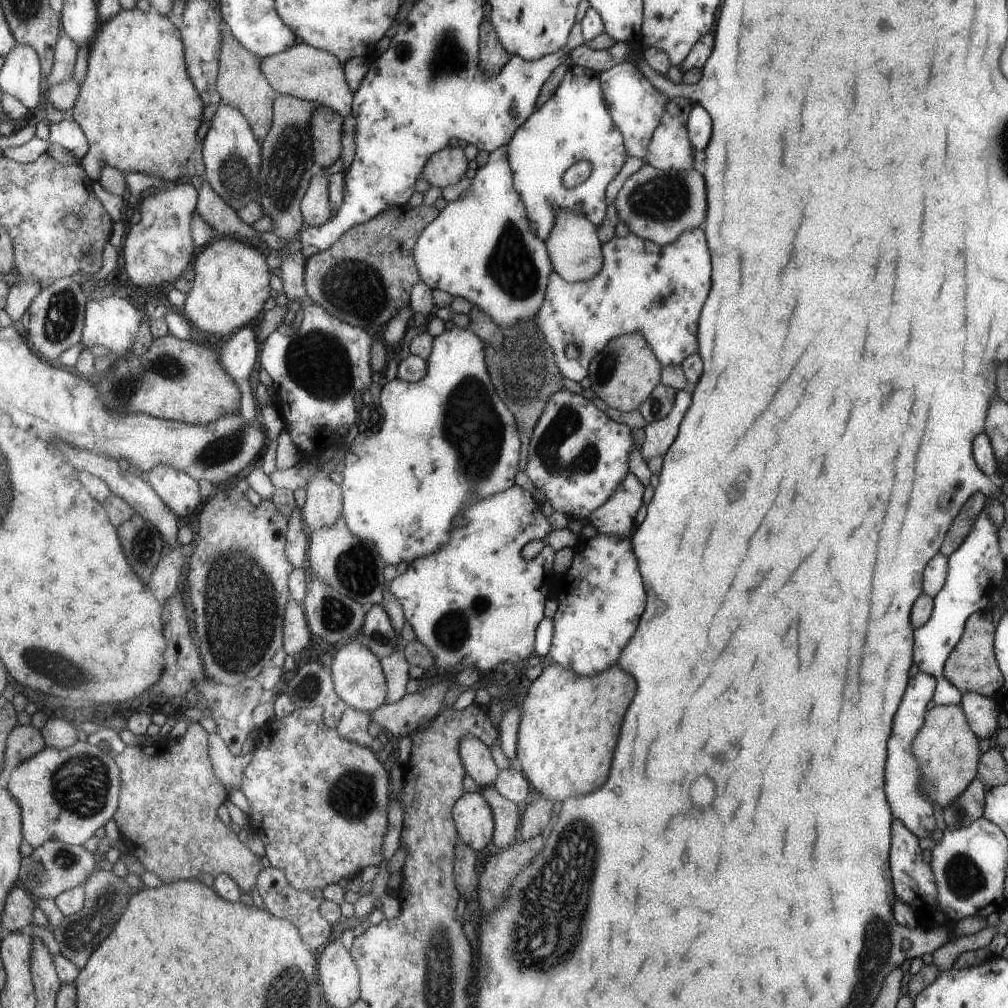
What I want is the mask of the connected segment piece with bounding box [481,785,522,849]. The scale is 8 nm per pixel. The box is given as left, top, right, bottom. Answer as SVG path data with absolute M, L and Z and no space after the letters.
M492 785L481 787L481 796L488 801L492 815L495 817L492 843L497 848L506 849L518 839L517 830L522 807L503 798Z

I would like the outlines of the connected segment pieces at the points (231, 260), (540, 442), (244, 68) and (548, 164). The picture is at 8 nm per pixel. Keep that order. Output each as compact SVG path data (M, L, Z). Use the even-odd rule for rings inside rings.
M225 237L213 240L195 259L194 272L183 316L207 335L228 338L227 334L249 324L269 298L269 268L263 254L237 240Z
M563 388L553 394L546 403L528 444L525 474L533 486L545 494L546 502L554 511L564 513L569 519L586 521L609 495L620 487L624 476L629 474L628 458L631 429L627 423L617 423L598 410L593 401Z
M225 20L222 29L224 30L224 48L220 56L219 92L225 103L239 109L245 120L248 120L253 136L261 141L268 134L272 124L272 103L275 102L276 94L260 71L259 57L242 47Z
M571 64L553 94L510 136L507 152L512 186L524 204L534 232L542 241L552 231L556 209L571 209L599 226L605 216L605 187L619 172L627 152L623 136L602 96L598 73ZM581 160L591 165L589 176L577 186L565 188L561 175Z

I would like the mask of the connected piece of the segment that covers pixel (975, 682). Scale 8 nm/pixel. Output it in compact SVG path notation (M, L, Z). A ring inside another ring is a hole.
M991 609L977 611L965 621L963 632L951 654L944 662L944 677L962 694L974 692L990 699L1004 684L1003 673L999 672L996 656L993 656L994 634Z

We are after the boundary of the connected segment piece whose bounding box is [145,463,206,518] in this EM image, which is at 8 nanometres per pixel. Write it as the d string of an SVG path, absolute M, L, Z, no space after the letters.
M161 463L145 477L150 482L150 490L163 499L179 518L193 514L206 501L199 492L198 480L171 465Z

